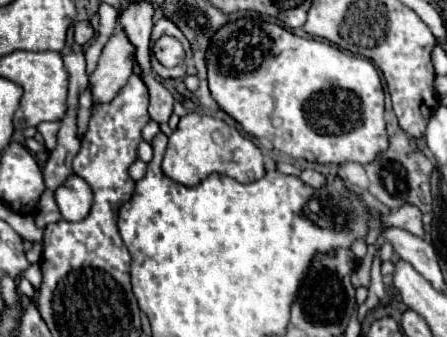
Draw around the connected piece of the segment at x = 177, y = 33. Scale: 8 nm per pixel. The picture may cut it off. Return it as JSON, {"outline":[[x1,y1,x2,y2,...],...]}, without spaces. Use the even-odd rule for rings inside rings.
{"outline":[[159,18,157,22,155,22,155,26,153,26,153,34,151,34,151,40,159,40,163,34,169,34,169,36,173,36,173,38,177,38,179,42,183,42,183,44,189,44,187,40,185,40,185,36,183,36,183,32,169,20,169,18]]}

